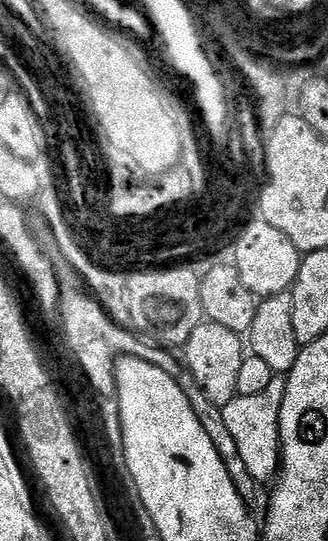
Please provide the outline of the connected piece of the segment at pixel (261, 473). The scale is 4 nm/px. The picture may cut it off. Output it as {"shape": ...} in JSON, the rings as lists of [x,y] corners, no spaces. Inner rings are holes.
{"shape":[[[273,376],[270,387],[259,395],[242,395],[230,399],[222,408],[226,427],[238,446],[238,455],[242,455],[242,463],[259,483],[271,482],[279,474],[280,459],[280,416],[282,415],[282,399],[286,395],[286,380],[283,376]]]}

